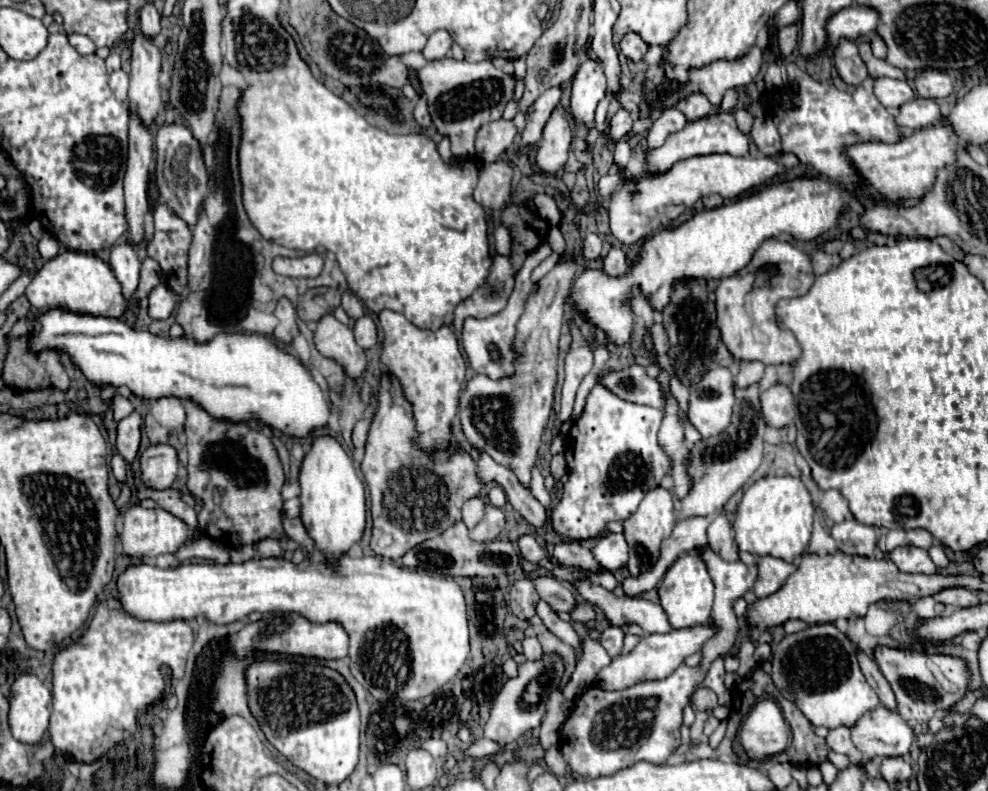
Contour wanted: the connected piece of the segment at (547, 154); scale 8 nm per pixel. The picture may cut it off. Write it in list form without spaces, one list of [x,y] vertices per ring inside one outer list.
[[[558,105],[544,127],[542,143],[536,151],[536,165],[542,171],[556,173],[558,169],[564,167],[568,159],[570,143],[572,143],[570,119],[568,119],[568,113],[562,109],[562,105]]]

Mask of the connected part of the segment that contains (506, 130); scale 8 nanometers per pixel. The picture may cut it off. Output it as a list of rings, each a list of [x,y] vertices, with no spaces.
[[[506,119],[482,125],[476,137],[476,157],[482,163],[494,163],[506,149],[512,147],[516,133],[516,125]]]

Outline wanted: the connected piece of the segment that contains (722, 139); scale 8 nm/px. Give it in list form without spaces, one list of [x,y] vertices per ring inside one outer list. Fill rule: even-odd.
[[[712,113],[704,119],[690,121],[686,127],[678,133],[672,133],[666,143],[658,149],[648,149],[648,173],[662,173],[668,171],[676,161],[688,159],[694,155],[710,155],[710,153],[728,153],[736,157],[746,157],[750,153],[750,137],[742,133],[730,113]]]

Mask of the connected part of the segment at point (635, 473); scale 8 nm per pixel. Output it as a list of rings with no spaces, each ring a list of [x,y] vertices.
[[[598,383],[594,385],[592,393],[586,399],[586,407],[580,419],[572,425],[572,429],[566,435],[564,455],[568,461],[568,481],[562,487],[560,503],[552,509],[550,515],[550,523],[560,537],[580,541],[602,535],[606,531],[608,521],[624,521],[626,517],[630,517],[638,509],[646,491],[660,485],[662,477],[670,471],[672,463],[668,461],[668,455],[664,453],[664,449],[660,449],[658,443],[658,429],[662,425],[662,419],[662,409],[622,401],[606,387]]]

